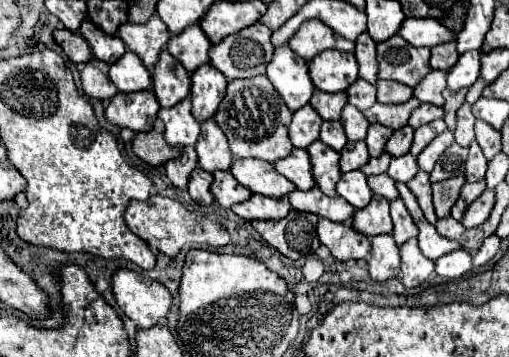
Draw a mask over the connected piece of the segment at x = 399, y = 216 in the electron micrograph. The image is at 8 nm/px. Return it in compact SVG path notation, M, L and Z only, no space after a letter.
M398 198L398 200L392 200L390 202L390 216L392 216L392 222L394 222L394 240L398 246L402 246L408 238L414 238L418 234L418 228L414 226L404 202Z

